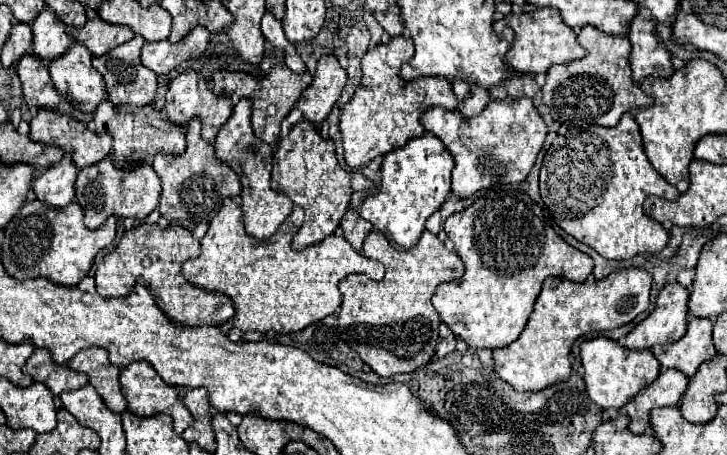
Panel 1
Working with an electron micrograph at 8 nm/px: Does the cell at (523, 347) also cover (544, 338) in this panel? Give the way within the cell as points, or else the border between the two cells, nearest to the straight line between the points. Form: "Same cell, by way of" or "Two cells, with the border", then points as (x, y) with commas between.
Same cell, by way of (533, 338)

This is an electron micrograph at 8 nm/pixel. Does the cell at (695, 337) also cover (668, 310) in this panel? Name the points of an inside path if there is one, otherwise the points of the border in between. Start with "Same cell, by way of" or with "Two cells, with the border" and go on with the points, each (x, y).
Two cells, with the border (651, 350), (654, 346), (673, 344), (679, 341), (679, 339), (681, 339), (681, 337), (683, 337), (683, 335), (685, 335), (686, 333), (688, 320)

